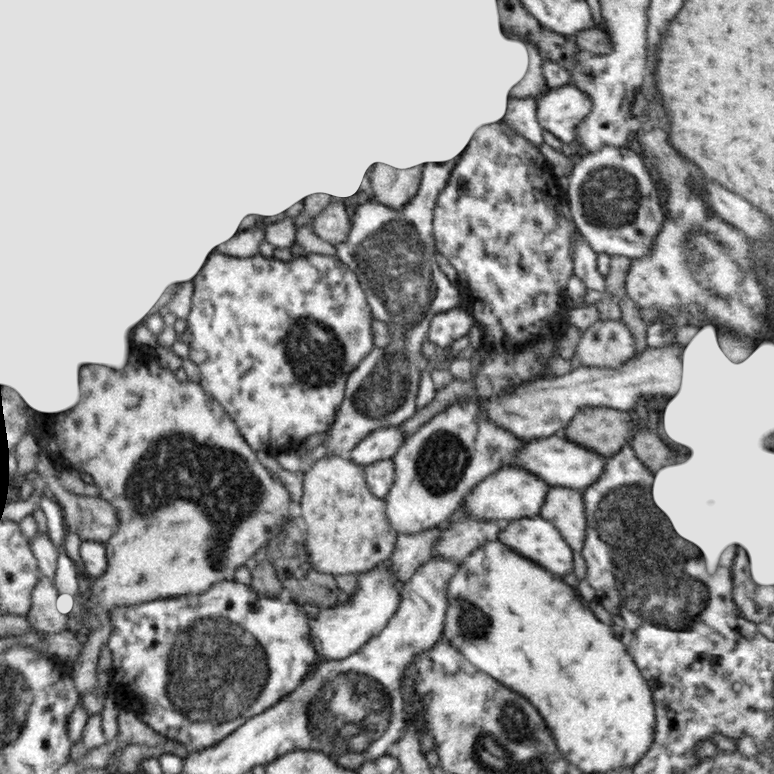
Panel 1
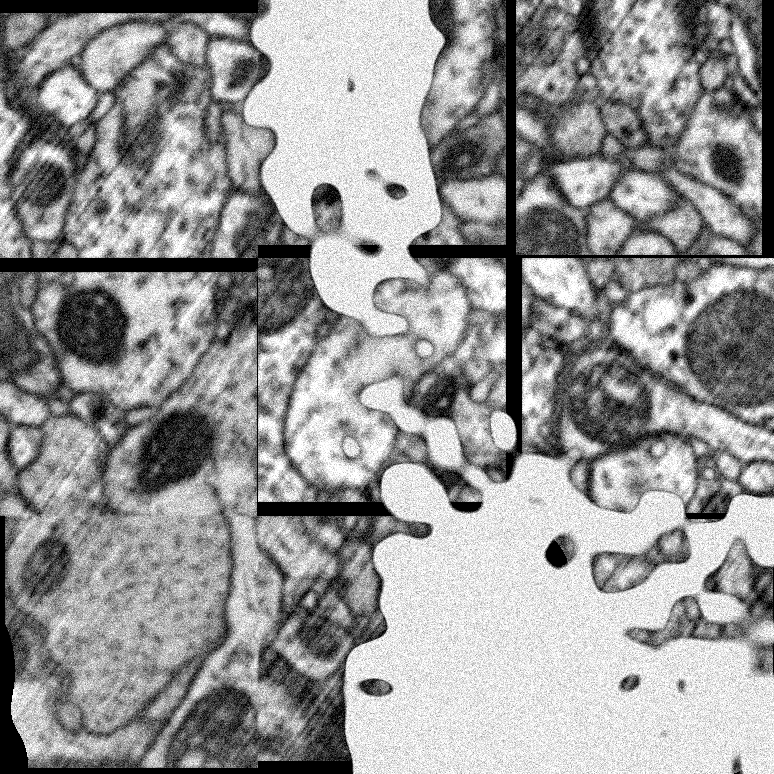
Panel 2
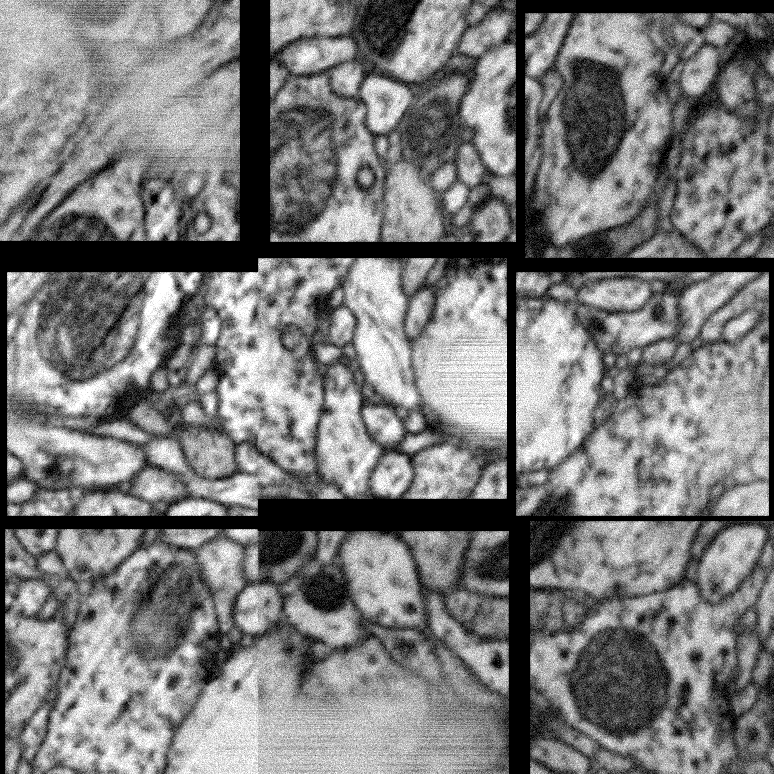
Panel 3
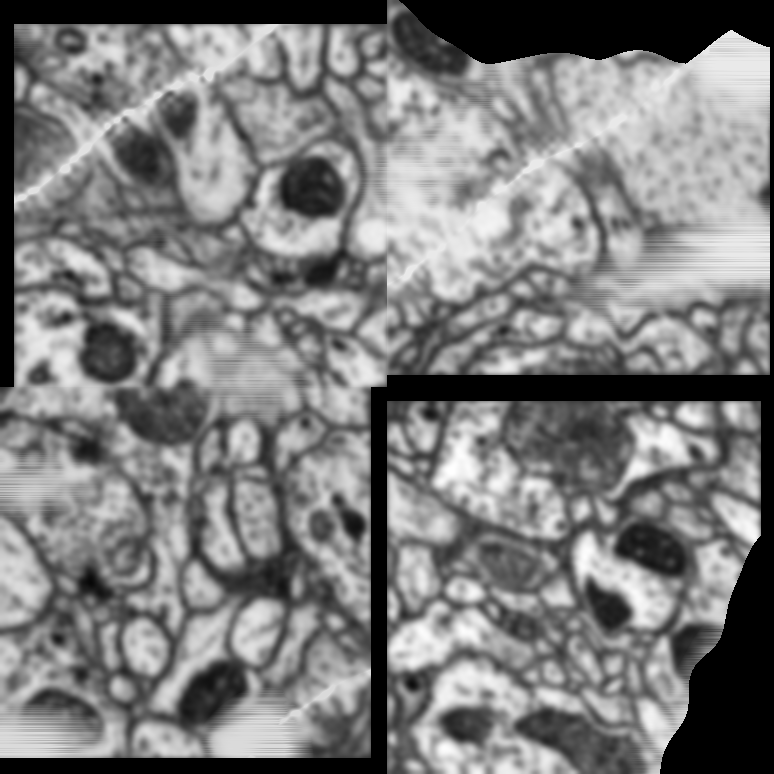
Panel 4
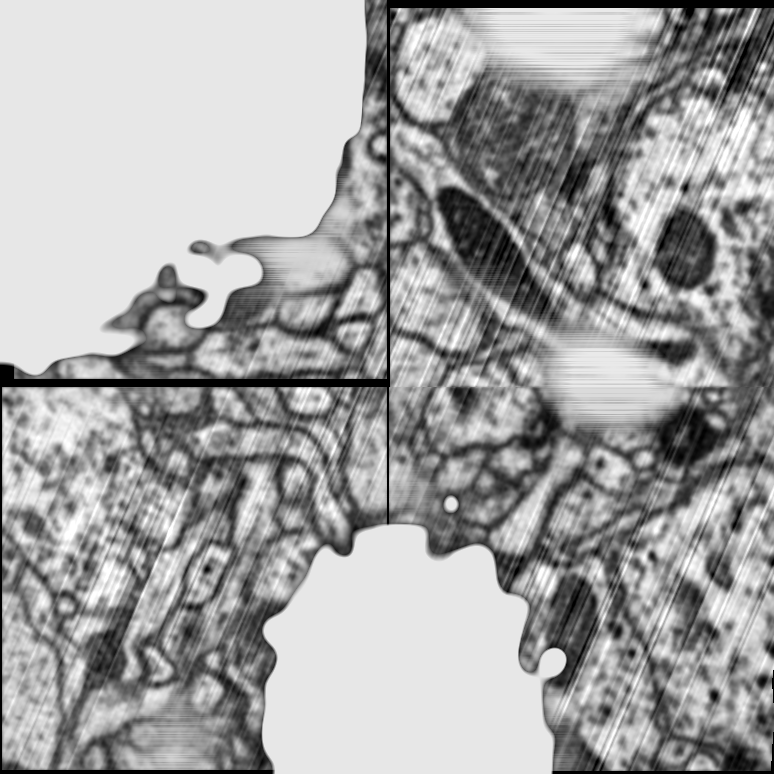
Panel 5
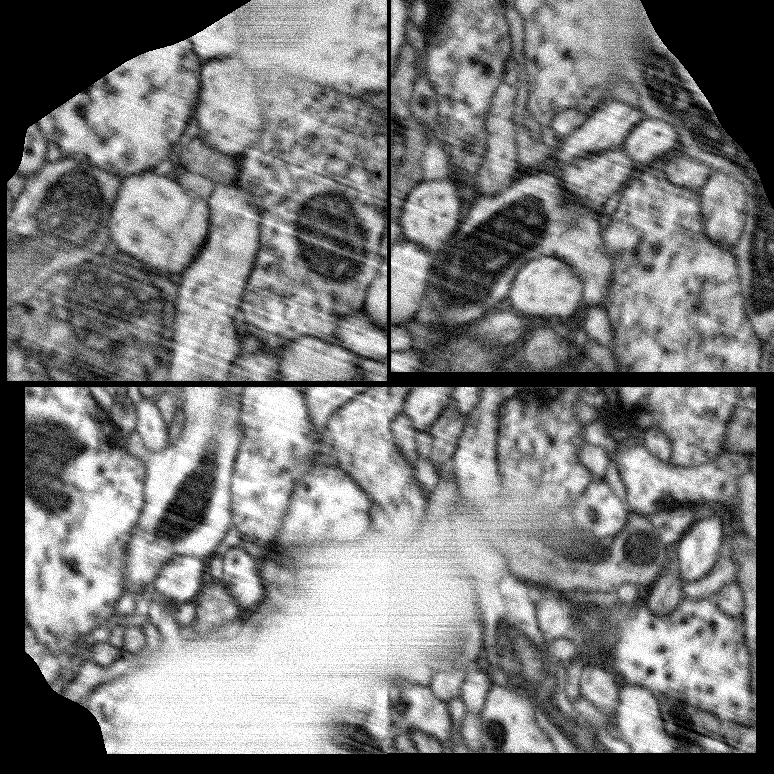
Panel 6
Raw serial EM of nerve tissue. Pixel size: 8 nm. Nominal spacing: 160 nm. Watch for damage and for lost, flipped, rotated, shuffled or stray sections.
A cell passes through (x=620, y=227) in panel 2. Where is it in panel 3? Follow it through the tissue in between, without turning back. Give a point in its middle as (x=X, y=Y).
(x=223, y=562)

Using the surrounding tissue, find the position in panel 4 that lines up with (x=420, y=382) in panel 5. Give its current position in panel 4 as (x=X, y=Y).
(x=287, y=134)

